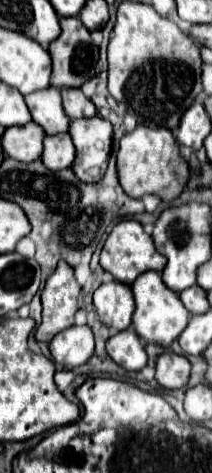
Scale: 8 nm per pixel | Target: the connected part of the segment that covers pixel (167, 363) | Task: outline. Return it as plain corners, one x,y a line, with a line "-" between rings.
164,352
156,360
156,380
164,388
182,388
190,378
190,368
186,356

